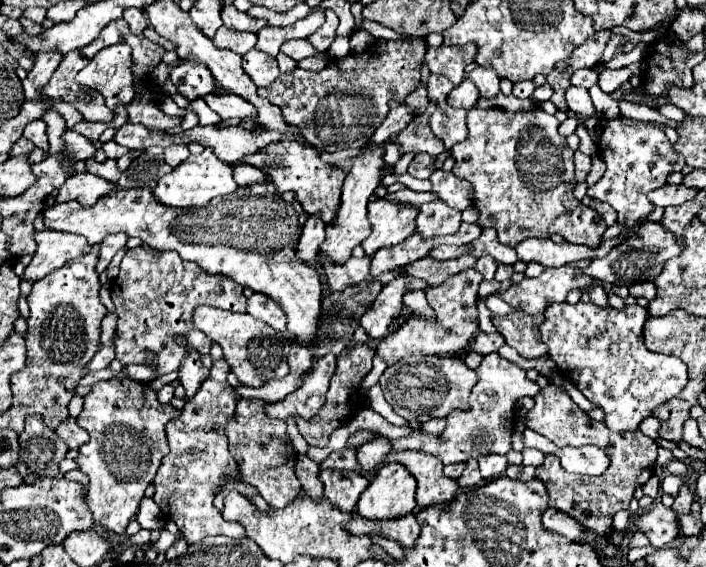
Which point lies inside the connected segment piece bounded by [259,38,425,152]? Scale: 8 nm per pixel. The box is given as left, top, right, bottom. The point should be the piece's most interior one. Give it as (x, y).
(340, 107)

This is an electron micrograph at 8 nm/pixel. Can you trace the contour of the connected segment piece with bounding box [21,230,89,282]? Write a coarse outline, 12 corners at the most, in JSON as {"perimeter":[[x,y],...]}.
{"perimeter":[[43,230],[21,280],[37,282],[89,252],[83,236]]}

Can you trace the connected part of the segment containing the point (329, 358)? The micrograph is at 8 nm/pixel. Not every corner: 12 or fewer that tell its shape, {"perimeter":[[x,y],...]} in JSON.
{"perimeter":[[337,356],[313,358],[303,384],[269,404],[273,418],[311,420],[325,404]]}

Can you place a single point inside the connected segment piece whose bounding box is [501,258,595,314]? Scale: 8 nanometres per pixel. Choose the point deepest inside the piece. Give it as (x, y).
(532, 295)

